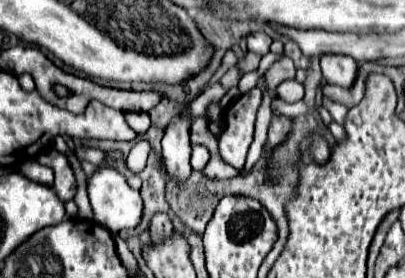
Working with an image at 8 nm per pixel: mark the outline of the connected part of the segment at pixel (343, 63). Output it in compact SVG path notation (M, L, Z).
M323 54L319 64L327 84L351 86L357 76L357 62L345 54Z

